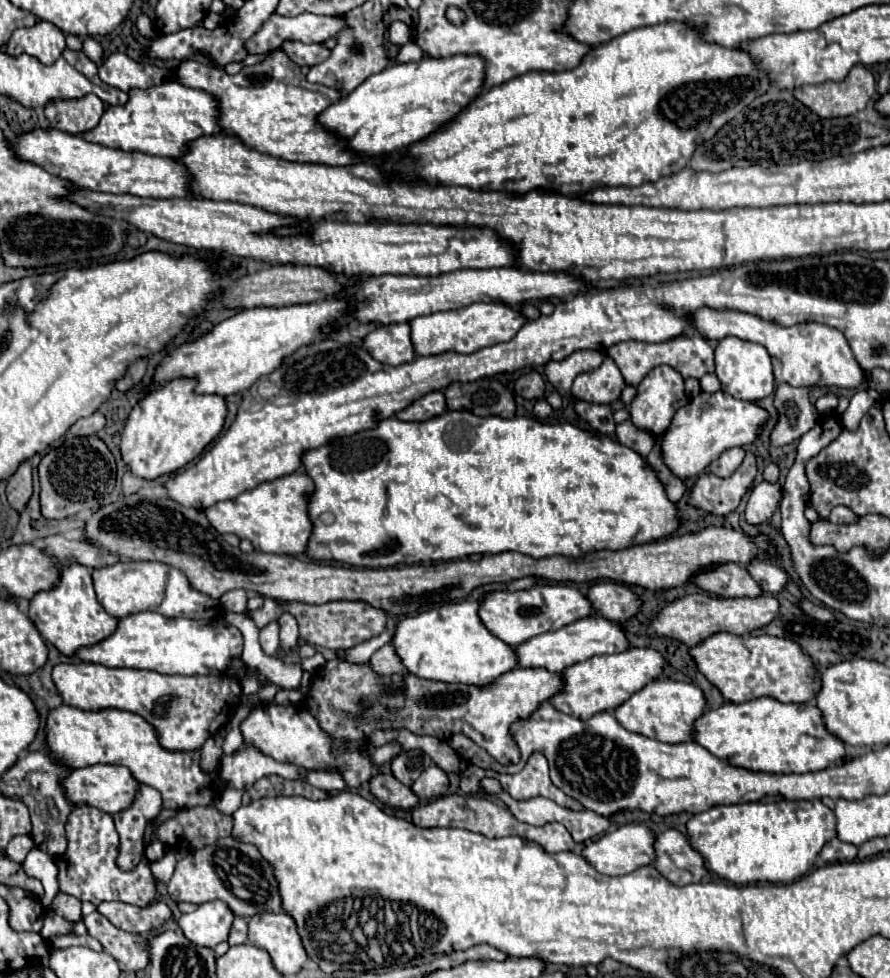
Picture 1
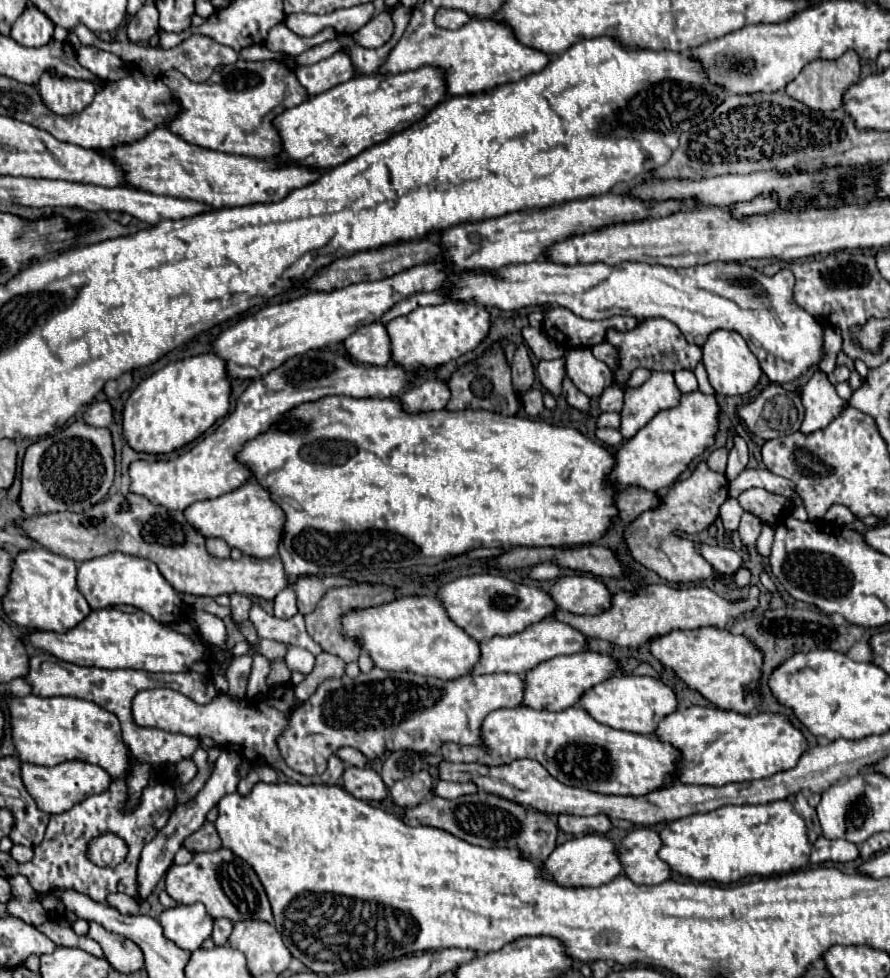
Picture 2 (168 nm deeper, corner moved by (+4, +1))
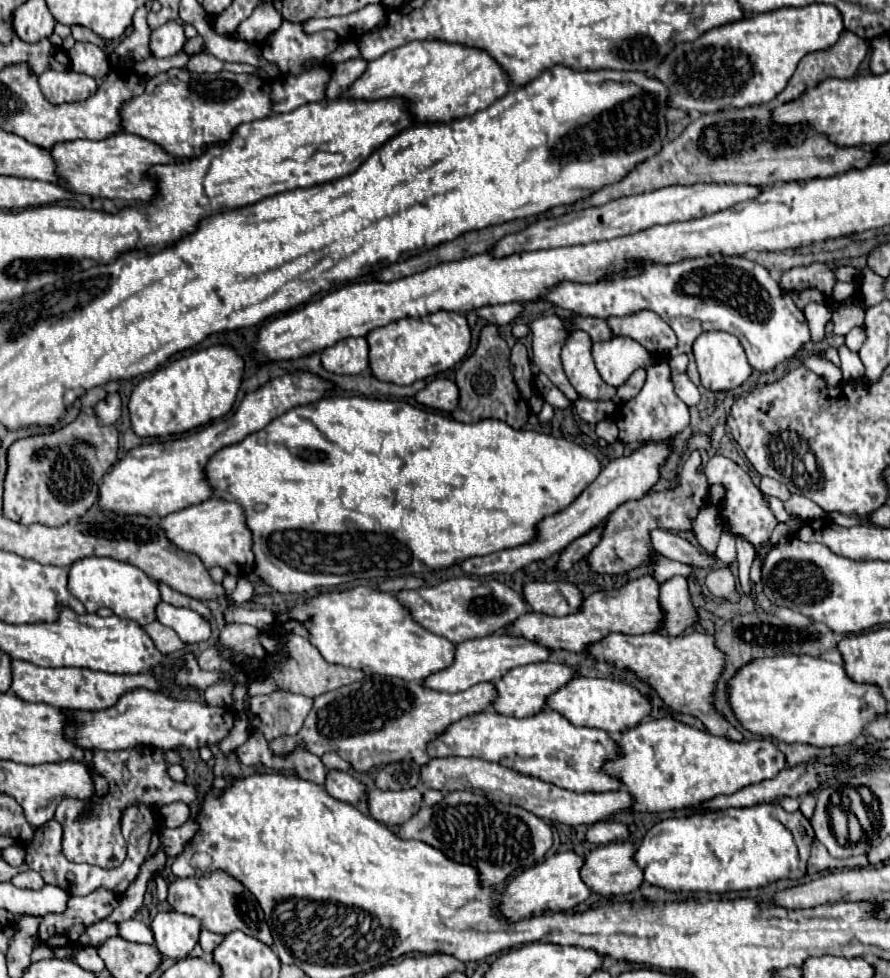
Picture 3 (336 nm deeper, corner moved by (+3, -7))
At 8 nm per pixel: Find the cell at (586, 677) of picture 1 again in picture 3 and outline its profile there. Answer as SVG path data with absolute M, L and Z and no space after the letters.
M532 663L508 671L500 681L496 681L498 699L494 701L494 711L510 717L532 717L546 709L548 697L552 697L560 687L576 677L576 667L566 663Z

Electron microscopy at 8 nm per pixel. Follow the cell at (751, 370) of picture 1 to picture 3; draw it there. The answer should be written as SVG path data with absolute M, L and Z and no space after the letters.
M712 331L712 333L700 335L694 343L694 357L696 357L702 385L710 391L738 389L752 375L752 367L746 359L742 345L740 345L740 339L736 335L730 335L724 331Z

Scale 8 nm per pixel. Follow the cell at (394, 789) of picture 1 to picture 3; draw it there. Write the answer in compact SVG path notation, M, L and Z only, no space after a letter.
M330 771L324 789L338 801L352 803L352 805L356 805L360 799L366 797L366 785L344 771Z

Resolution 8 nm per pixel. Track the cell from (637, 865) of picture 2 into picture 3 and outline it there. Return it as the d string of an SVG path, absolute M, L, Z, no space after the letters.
M622 841L592 849L590 853L584 855L588 857L588 865L584 865L584 881L588 881L594 893L600 895L626 895L640 889L644 885L644 871L636 865L634 855L636 855L636 845L632 841Z

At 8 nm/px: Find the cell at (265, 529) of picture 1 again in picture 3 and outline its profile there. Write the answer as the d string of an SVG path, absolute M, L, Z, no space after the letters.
M210 497L200 505L186 507L182 511L170 513L162 519L162 529L172 537L172 543L188 553L196 553L204 565L210 569L214 565L224 567L228 573L246 575L252 571L254 565L254 551L252 551L252 531L246 527L246 513L242 505L236 501L224 501L218 497Z

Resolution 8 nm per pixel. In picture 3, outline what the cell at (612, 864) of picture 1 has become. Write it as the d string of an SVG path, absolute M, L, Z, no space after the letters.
M576 851L556 853L556 855L536 863L534 867L516 875L508 883L506 891L500 897L500 911L510 921L518 921L520 917L528 917L536 911L544 911L544 909L574 909L576 905L584 903L592 895L592 889L580 877L582 867L584 867L584 857Z

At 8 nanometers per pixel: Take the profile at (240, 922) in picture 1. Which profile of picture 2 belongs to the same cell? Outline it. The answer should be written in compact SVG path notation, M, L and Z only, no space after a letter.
M215 919L213 933L211 933L213 943L215 945L227 945L227 939L231 935L231 929L233 929L233 923L229 919Z

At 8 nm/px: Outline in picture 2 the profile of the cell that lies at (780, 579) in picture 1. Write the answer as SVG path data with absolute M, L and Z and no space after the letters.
M697 543L697 551L705 557L705 561L709 565L713 565L721 573L733 575L741 567L741 557L735 551L727 549L727 547L709 545L709 543Z

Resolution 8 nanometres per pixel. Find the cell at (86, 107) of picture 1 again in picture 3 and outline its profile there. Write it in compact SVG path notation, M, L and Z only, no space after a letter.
M44 71L40 77L40 89L44 97L52 105L62 105L62 103L78 103L86 101L90 95L96 93L96 81L92 77L84 77L80 73L68 71Z

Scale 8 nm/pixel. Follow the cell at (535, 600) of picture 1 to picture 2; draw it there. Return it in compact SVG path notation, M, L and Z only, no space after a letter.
M491 573L457 577L439 587L435 597L447 609L451 621L455 621L455 625L459 625L475 641L487 641L495 635L519 633L527 625L539 623L545 617L553 615L553 611L557 609L553 599L543 589L515 583L503 575L491 575Z

